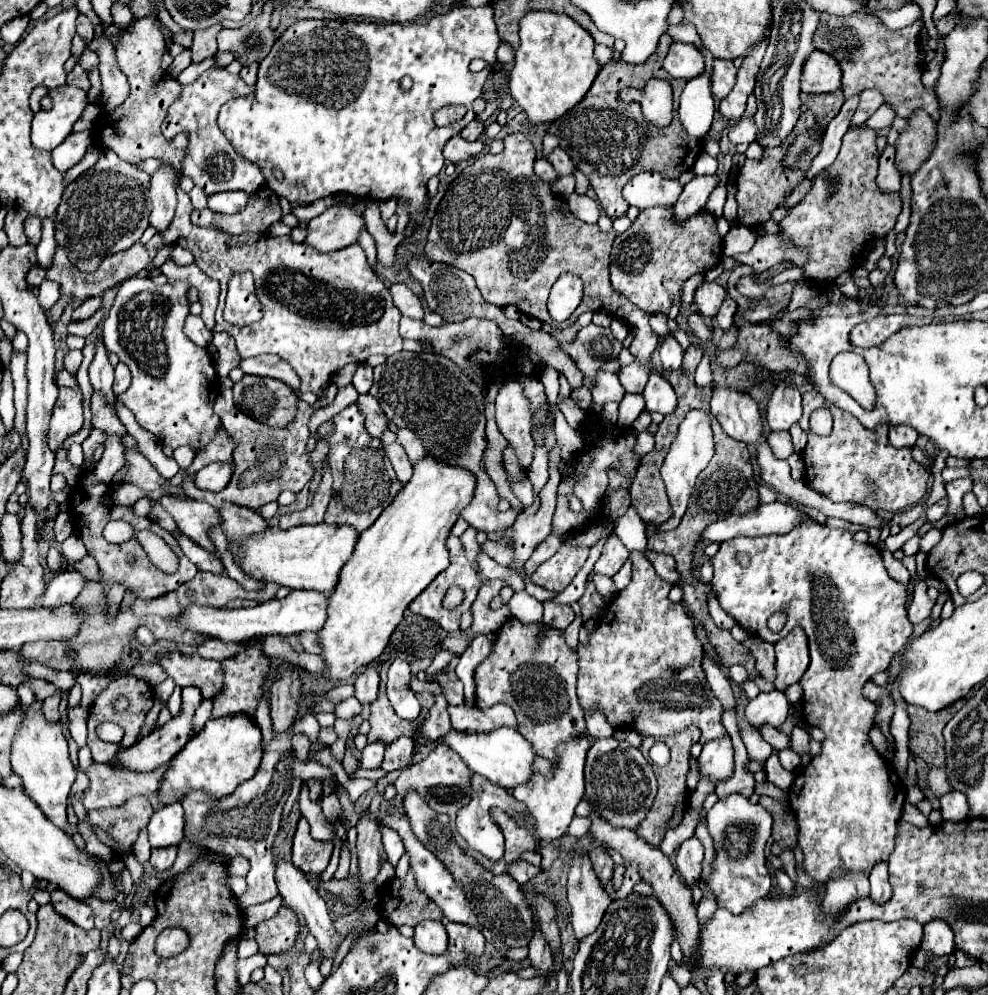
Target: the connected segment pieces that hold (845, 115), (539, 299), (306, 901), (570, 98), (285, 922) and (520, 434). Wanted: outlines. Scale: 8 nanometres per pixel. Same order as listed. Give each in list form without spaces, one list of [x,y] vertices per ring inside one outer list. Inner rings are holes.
[[[852,96],[844,102],[842,110],[838,112],[838,116],[828,124],[824,136],[822,136],[822,148],[818,152],[818,156],[812,160],[808,172],[806,172],[806,178],[814,178],[820,170],[828,168],[836,156],[838,156],[838,150],[840,150],[840,142],[842,142],[842,136],[846,134],[846,130],[850,128],[850,120],[854,116],[854,110],[858,106],[858,96]]]
[[[516,132],[504,138],[504,150],[500,154],[480,154],[474,164],[466,166],[448,186],[444,198],[440,200],[436,214],[432,218],[432,226],[428,232],[428,242],[426,242],[426,258],[434,260],[434,262],[444,262],[450,266],[456,266],[464,272],[468,272],[470,276],[474,276],[478,290],[482,292],[482,298],[494,306],[516,306],[522,314],[528,314],[532,318],[538,318],[540,322],[546,322],[554,328],[568,328],[572,326],[578,316],[582,312],[588,310],[599,310],[606,308],[608,313],[614,314],[618,320],[626,320],[626,324],[630,328],[636,330],[636,338],[630,344],[630,352],[636,356],[636,362],[625,366],[618,372],[622,386],[632,392],[632,394],[642,394],[648,382],[648,362],[650,356],[654,352],[654,348],[658,346],[658,336],[652,332],[648,318],[650,314],[642,312],[640,308],[636,308],[630,300],[626,300],[624,296],[620,296],[618,292],[612,290],[610,284],[610,272],[608,272],[608,264],[610,264],[610,248],[612,242],[616,238],[614,230],[608,232],[600,232],[600,228],[596,224],[586,224],[582,220],[578,220],[570,210],[568,210],[568,202],[556,194],[552,194],[550,184],[540,180],[534,174],[534,160],[536,160],[536,150],[530,144],[530,140]],[[570,272],[580,276],[580,280],[584,282],[584,298],[580,302],[580,306],[574,310],[574,314],[564,320],[564,322],[554,322],[546,310],[546,302],[548,302],[548,294],[552,284],[558,280],[560,274]]]
[[[276,860],[276,882],[278,882],[278,890],[280,896],[284,896],[286,904],[294,910],[294,912],[302,912],[306,918],[306,926],[310,930],[310,934],[318,940],[318,950],[322,952],[324,958],[334,960],[336,952],[340,948],[340,944],[344,942],[344,936],[338,934],[338,930],[334,928],[334,920],[330,918],[330,912],[326,908],[326,902],[318,896],[318,892],[312,888],[312,884],[308,882],[306,874],[300,872],[298,868],[294,868],[290,862],[286,860]]]
[[[532,10],[520,20],[520,46],[508,76],[508,90],[532,124],[552,122],[584,98],[600,70],[592,52],[592,36],[566,14]]]
[[[282,906],[280,914],[270,920],[262,920],[254,930],[262,954],[280,954],[294,946],[300,926],[296,914],[290,908]]]
[[[508,380],[496,398],[496,424],[508,444],[514,448],[522,468],[528,468],[534,460],[534,440],[530,436],[532,416],[530,404],[522,394],[522,386],[516,380]]]

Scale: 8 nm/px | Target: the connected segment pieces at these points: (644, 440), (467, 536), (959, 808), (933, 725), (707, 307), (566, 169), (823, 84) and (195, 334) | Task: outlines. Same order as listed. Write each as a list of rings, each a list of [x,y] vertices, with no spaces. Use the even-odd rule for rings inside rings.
[[[646,430],[646,432],[642,432],[642,434],[638,436],[638,442],[636,442],[636,454],[644,456],[644,454],[648,454],[652,448],[654,448],[654,434],[650,434],[650,432]]]
[[[468,528],[464,534],[462,534],[462,546],[466,550],[466,558],[474,564],[478,552],[480,552],[480,546],[476,542],[476,528]]]
[[[955,790],[940,798],[940,811],[943,821],[961,822],[971,816],[967,797]]]
[[[954,702],[952,706],[934,714],[916,706],[908,706],[910,750],[912,754],[920,756],[926,764],[944,766],[946,754],[944,754],[942,730],[948,724],[948,720],[958,712],[958,704],[960,702]]]
[[[704,282],[694,296],[694,304],[698,308],[700,316],[714,318],[720,310],[720,304],[726,298],[726,290],[718,282]]]
[[[554,148],[554,150],[548,154],[548,162],[554,164],[554,170],[556,170],[560,176],[572,174],[572,170],[574,170],[574,164],[572,164],[570,156],[568,156],[562,148]]]
[[[810,52],[802,66],[800,76],[800,90],[806,94],[822,94],[822,92],[834,92],[840,88],[842,70],[838,62],[824,52]]]
[[[188,316],[188,320],[186,320],[186,326],[184,326],[184,334],[186,336],[190,336],[190,340],[194,342],[194,344],[198,344],[198,346],[208,346],[210,342],[212,342],[212,330],[208,330],[206,328],[206,324],[202,322],[202,318],[200,316]]]

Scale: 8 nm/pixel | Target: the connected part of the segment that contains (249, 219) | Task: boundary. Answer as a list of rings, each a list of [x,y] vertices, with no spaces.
[[[260,188],[248,198],[248,206],[236,214],[216,214],[208,208],[194,210],[192,222],[198,226],[214,226],[228,234],[242,232],[266,232],[270,224],[278,222],[282,216],[278,196],[270,188]]]

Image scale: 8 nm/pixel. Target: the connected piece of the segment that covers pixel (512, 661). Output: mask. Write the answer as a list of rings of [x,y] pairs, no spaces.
[[[508,618],[508,622],[498,630],[498,640],[494,644],[492,654],[478,666],[476,670],[476,696],[478,708],[490,708],[494,704],[508,704],[518,720],[520,734],[536,748],[538,756],[554,760],[554,748],[566,742],[570,736],[580,736],[586,732],[584,710],[580,708],[576,696],[576,672],[578,672],[578,654],[572,652],[560,630],[548,630],[542,642],[538,642],[540,626],[538,624],[522,624],[516,618]]]

